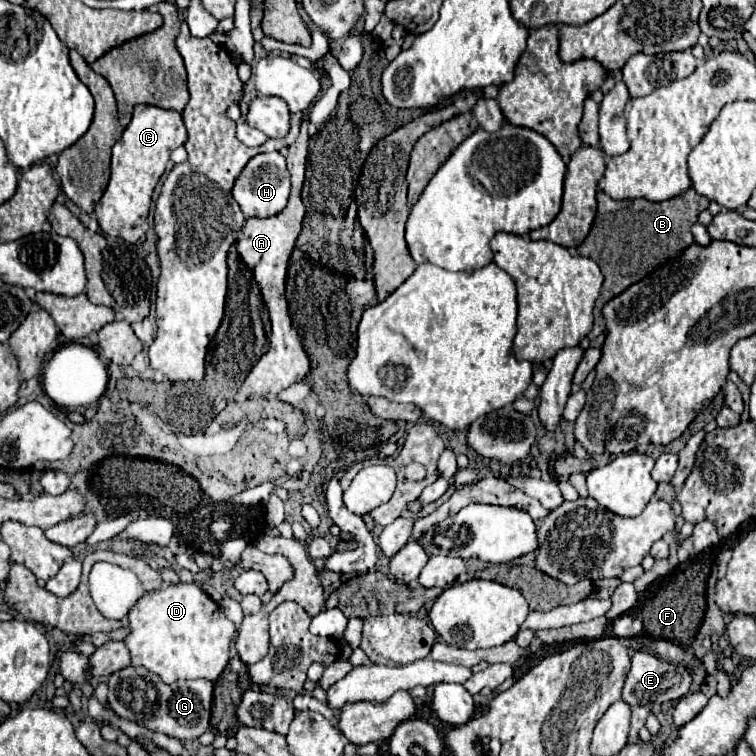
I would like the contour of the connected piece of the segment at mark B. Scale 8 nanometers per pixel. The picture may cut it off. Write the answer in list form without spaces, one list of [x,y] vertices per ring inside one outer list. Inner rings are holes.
[[[692,187],[686,193],[662,203],[654,203],[648,199],[616,201],[616,199],[610,199],[604,191],[598,191],[596,219],[592,223],[588,237],[578,247],[578,253],[594,259],[604,273],[602,293],[594,307],[594,329],[588,333],[590,341],[594,341],[606,329],[602,307],[610,299],[626,291],[630,285],[642,281],[648,273],[652,273],[666,261],[674,259],[688,245],[694,243],[694,235],[690,227],[698,221],[698,215],[704,209],[708,209],[708,205],[710,201],[706,197],[700,197]],[[638,209],[644,209],[644,211],[638,211]],[[592,243],[594,243],[594,251],[592,251]]]

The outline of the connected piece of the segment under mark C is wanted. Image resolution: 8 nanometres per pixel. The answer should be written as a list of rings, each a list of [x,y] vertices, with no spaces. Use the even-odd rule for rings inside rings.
[[[136,105],[130,125],[126,127],[122,139],[112,147],[112,177],[98,201],[94,215],[100,229],[108,235],[122,237],[128,243],[146,241],[146,219],[152,205],[152,191],[158,185],[170,153],[186,143],[186,127],[182,115],[170,109],[160,109],[152,105]]]

